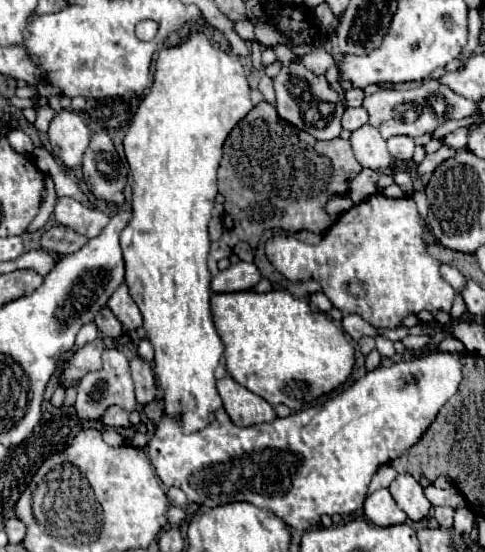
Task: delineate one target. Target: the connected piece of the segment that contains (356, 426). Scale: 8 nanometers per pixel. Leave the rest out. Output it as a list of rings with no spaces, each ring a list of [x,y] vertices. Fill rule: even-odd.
[[[431,353],[413,361],[393,363],[387,369],[377,367],[323,405],[313,405],[291,413],[285,419],[275,419],[273,423],[237,427],[221,409],[211,425],[191,435],[183,435],[181,425],[175,419],[163,417],[149,441],[147,453],[159,479],[167,487],[179,487],[189,503],[215,507],[233,501],[249,501],[257,507],[271,509],[291,529],[307,531],[321,515],[345,515],[359,509],[367,497],[367,487],[375,471],[401,457],[419,441],[419,437],[423,437],[445,401],[455,395],[459,383],[461,355]]]

